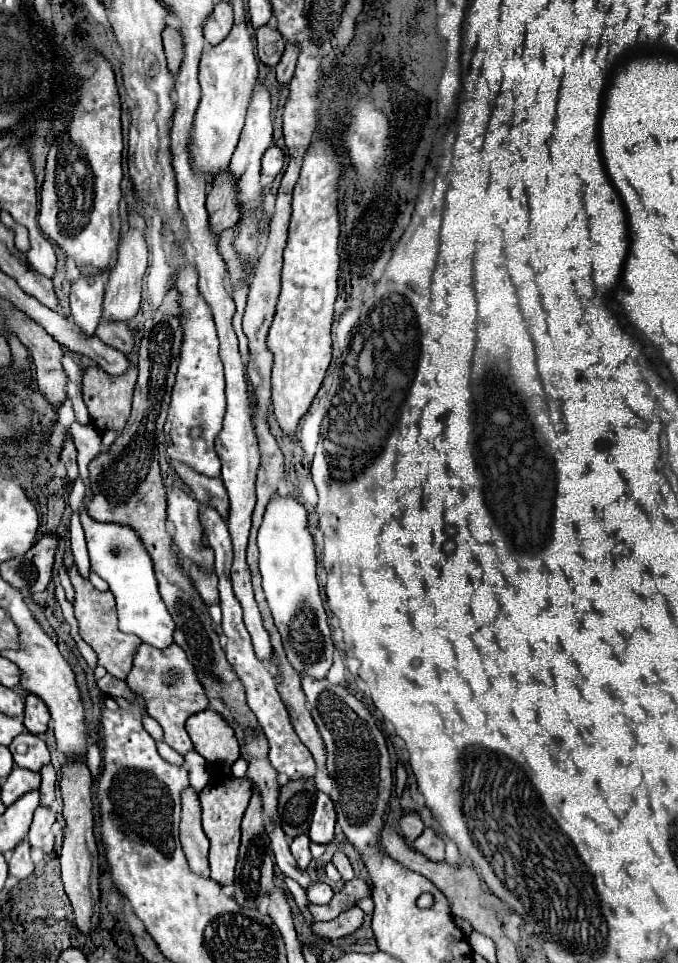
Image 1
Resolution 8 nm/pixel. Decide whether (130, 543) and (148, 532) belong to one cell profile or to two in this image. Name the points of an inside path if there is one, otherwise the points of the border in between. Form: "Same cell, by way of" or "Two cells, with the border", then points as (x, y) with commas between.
Two cells, with the border (91, 517), (101, 523), (126, 525), (139, 536), (146, 552), (150, 555), (150, 560), (153, 562), (159, 593), (167, 606), (167, 611), (170, 613)

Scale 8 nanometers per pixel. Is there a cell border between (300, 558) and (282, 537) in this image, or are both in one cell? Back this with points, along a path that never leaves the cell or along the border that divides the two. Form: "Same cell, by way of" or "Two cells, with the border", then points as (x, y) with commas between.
Same cell, by way of (293, 548)

